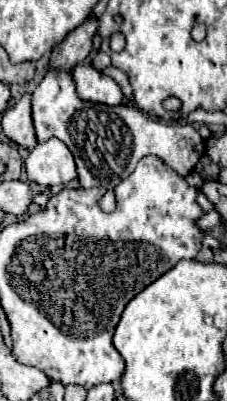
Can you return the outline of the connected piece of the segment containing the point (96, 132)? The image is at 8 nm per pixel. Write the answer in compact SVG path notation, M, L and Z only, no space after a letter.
M48 71L44 75L44 79L40 81L40 85L32 91L32 121L34 121L36 137L40 143L48 141L50 137L56 137L56 139L66 143L66 147L72 151L72 155L76 159L80 187L84 187L84 189L88 189L88 187L106 187L108 191L114 189L124 177L128 177L134 171L136 163L146 155L158 155L174 171L178 171L180 175L186 177L206 151L204 139L188 123L164 123L164 121L154 119L154 117L142 113L140 109L128 107L128 105L110 107L110 105L82 101L76 95L72 75L64 73L64 71Z

